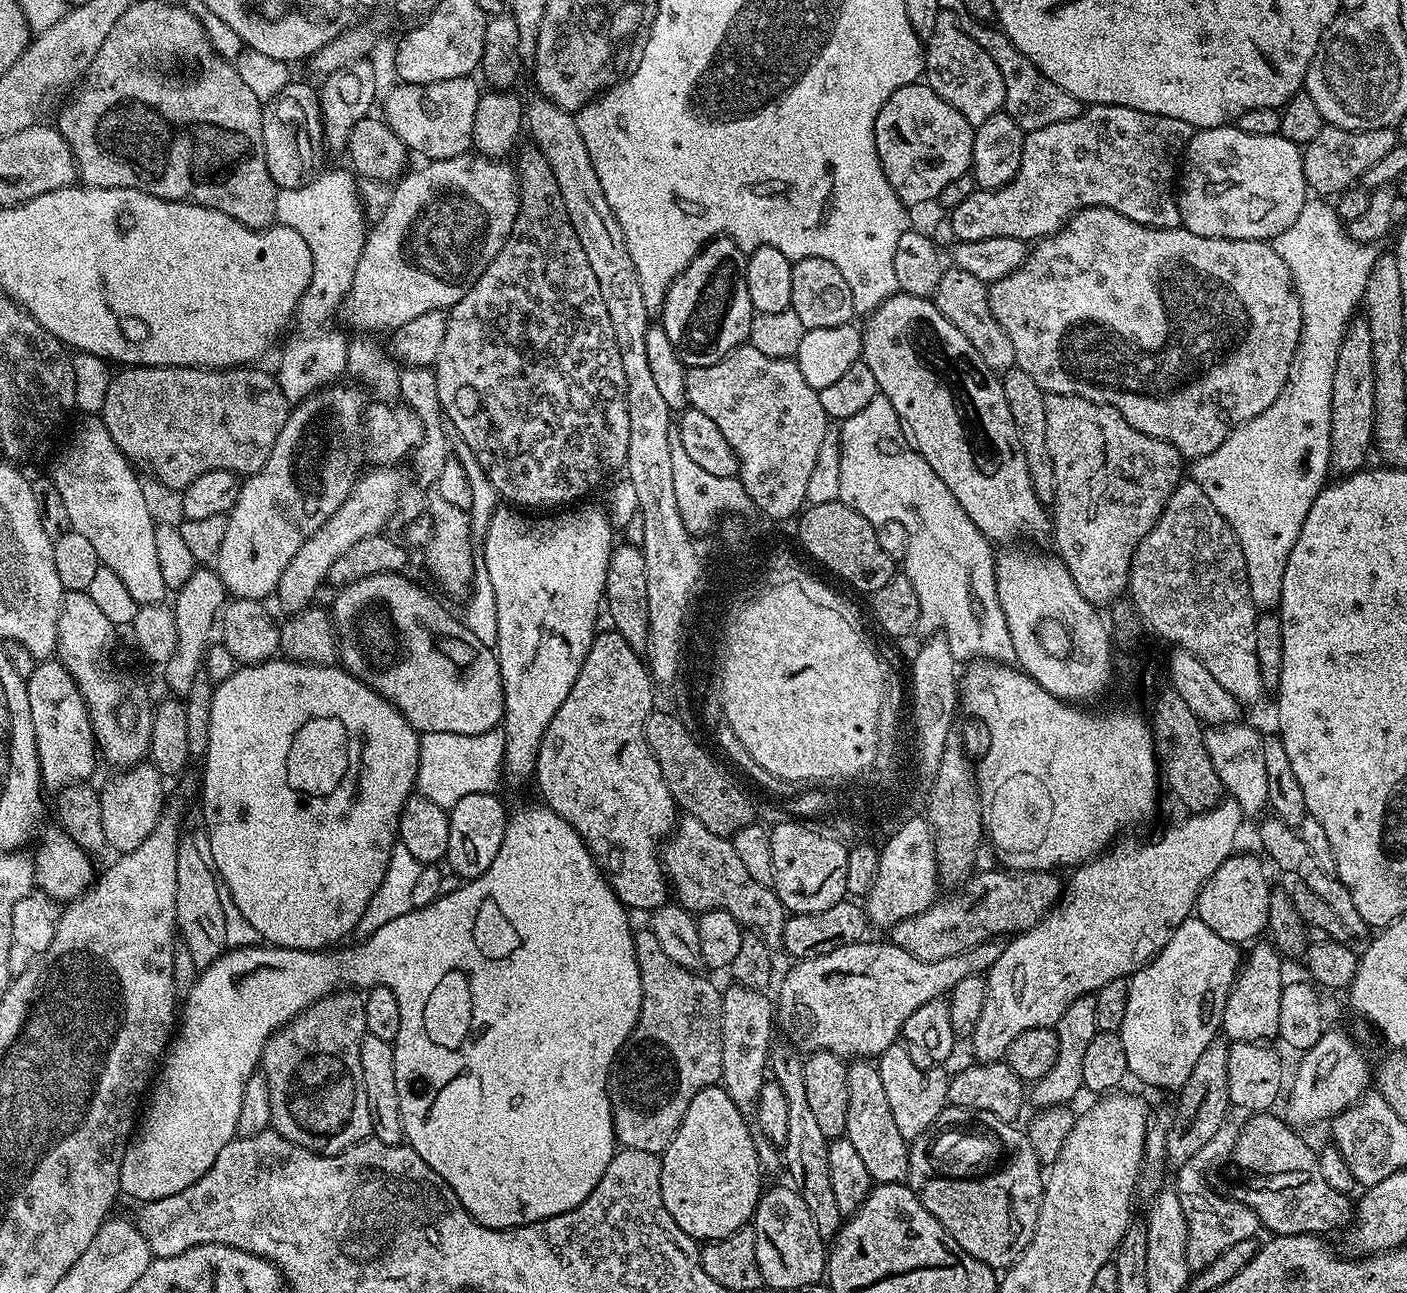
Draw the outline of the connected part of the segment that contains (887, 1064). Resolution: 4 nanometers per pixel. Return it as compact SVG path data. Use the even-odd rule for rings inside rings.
M897 1042L891 1044L891 1046L878 1057L878 1067L880 1069L880 1077L882 1078L882 1090L886 1090L886 1099L890 1102L890 1114L894 1114L894 1123L897 1124L898 1131L901 1132L902 1138L909 1142L917 1140L919 1136L936 1121L938 1114L942 1114L942 1110L949 1107L948 1081L950 1079L949 1073L946 1074L940 1069L943 1067L932 1066L936 1068L919 1068L919 1066L916 1065L915 1058L912 1057L911 1054L913 1055L903 1043Z

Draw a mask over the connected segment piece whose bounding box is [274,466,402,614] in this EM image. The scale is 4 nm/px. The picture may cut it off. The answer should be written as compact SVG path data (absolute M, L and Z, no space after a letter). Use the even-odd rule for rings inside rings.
M376 466L371 469L373 472L365 471L357 479L352 488L352 493L326 518L324 525L318 529L290 558L290 566L282 570L282 578L278 582L274 593L275 599L280 599L289 609L289 613L301 612L303 608L309 607L316 596L316 591L320 588L320 583L325 583L330 574L330 566L354 546L354 542L362 542L362 538L379 536L388 527L388 520L394 514L396 503L402 491L400 476L396 473L397 469L392 466Z

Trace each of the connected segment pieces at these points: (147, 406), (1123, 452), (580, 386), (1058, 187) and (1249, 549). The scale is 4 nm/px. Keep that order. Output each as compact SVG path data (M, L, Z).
M124 366L113 375L110 382L110 390L106 392L106 406L102 406L99 415L102 417L106 430L110 430L110 438L122 450L122 454L128 463L137 469L148 468L152 476L157 476L168 488L183 490L187 484L194 482L202 474L210 474L210 470L226 470L237 474L251 474L259 470L270 458L274 446L278 442L278 434L282 434L282 428L286 426L290 402L286 394L280 389L275 375L271 371L263 372L260 366L241 366L238 368L175 368L174 366L154 366L153 368L142 368L139 366Z
M1062 394L1045 395L1044 401L1046 402L1046 446L1050 446L1050 462L1054 462L1054 482L1056 483L1056 496L1050 505L1050 533L1052 532L1053 538L1056 539L1055 555L1066 566L1074 586L1078 586L1078 591L1082 593L1082 598L1086 598L1086 602L1097 606L1115 605L1123 597L1120 595L1125 595L1132 555L1136 553L1136 547L1140 545L1142 538L1146 538L1146 534L1150 534L1150 530L1158 522L1170 494L1182 479L1182 473L1180 473L1182 457L1174 446L1134 430L1134 426L1130 426L1130 422L1126 422L1126 418L1122 418L1122 414L1118 414L1116 408L1098 402L1090 402L1081 396L1063 396Z
M528 146L518 156L515 157L514 167L520 209L514 218L514 226L502 250L498 250L490 266L482 270L478 282L474 282L472 289L447 313L446 338L442 342L434 371L438 382L438 398L447 423L451 427L453 424L459 439L470 446L486 477L493 483L499 499L524 510L556 510L583 501L580 499L590 495L611 472L619 468L621 471L627 465L630 410L626 398L626 374L622 374L622 358L618 354L618 341L614 339L614 326L610 326L610 314L606 314L606 302L602 302L602 289L598 287L598 278L594 278L590 258L586 258L586 250L582 250L582 242L578 242L578 234L574 234L574 226L570 226L570 214L566 214L566 202L562 202L558 182L550 170L550 162L546 162L540 149L535 146Z
M1097 104L1081 111L1078 118L1067 120L1066 122L1054 122L1050 126L1042 126L1042 130L1034 130L1027 133L1024 137L1022 146L1022 166L1018 166L1018 174L1006 186L1001 188L981 188L970 198L958 202L956 208L951 209L950 215L953 220L954 234L956 240L965 240L966 242L982 242L982 238L1018 238L1025 242L1039 242L1045 236L1054 235L1063 224L1067 224L1069 218L1080 212L1083 208L1109 208L1142 226L1151 228L1179 228L1180 211L1176 205L1176 192L1174 191L1174 181L1178 176L1178 161L1188 140L1193 134L1194 129L1182 118L1170 118L1162 114L1146 114L1142 110L1134 110L1126 106L1114 106L1113 104Z
M1312 198L1305 202L1302 210L1298 210L1298 218L1294 218L1294 222L1290 222L1290 226L1286 226L1286 230L1282 230L1282 234L1278 234L1275 240L1271 241L1271 245L1278 254L1278 258L1282 258L1282 262L1286 262L1286 266L1290 270L1292 291L1295 292L1302 310L1300 341L1294 350L1288 377L1278 394L1278 398L1274 398L1274 402L1270 406L1266 406L1266 410L1262 410L1262 414L1258 414L1254 418L1250 418L1238 425L1224 439L1222 446L1218 446L1218 450L1199 457L1193 463L1196 465L1193 466L1192 472L1190 472L1191 479L1195 480L1198 486L1202 486L1206 498L1210 498L1210 502L1214 502L1214 510L1218 510L1218 514L1222 514L1222 518L1226 518L1230 530L1234 530L1234 534L1242 546L1242 554L1246 558L1246 574L1250 582L1252 601L1256 603L1257 609L1260 610L1272 610L1279 605L1280 595L1282 594L1282 574L1286 574L1286 562L1290 558L1290 550L1294 550L1294 542L1298 540L1298 534L1302 530L1302 522L1306 522L1306 514L1310 514L1310 506L1316 501L1316 495L1319 494L1321 488L1325 487L1326 479L1324 480L1324 478L1327 475L1329 477L1332 460L1330 414L1332 413L1332 395L1334 394L1334 366L1338 366L1338 350L1342 346L1344 336L1347 334L1364 299L1364 291L1366 290L1366 282L1370 278L1370 270L1374 266L1376 259L1382 255L1381 249L1376 249L1379 247L1375 243L1361 244L1360 241L1352 239L1348 235L1345 221L1341 220L1339 214L1336 213L1335 207L1320 198Z

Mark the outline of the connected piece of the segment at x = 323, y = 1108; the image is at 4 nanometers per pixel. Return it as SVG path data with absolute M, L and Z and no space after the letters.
M337 990L272 1033L259 1067L270 1086L271 1127L279 1136L320 1156L333 1156L372 1136L370 1102L366 1098L366 1086L362 1086L360 1057L362 1038L367 1031L364 996L356 990Z

